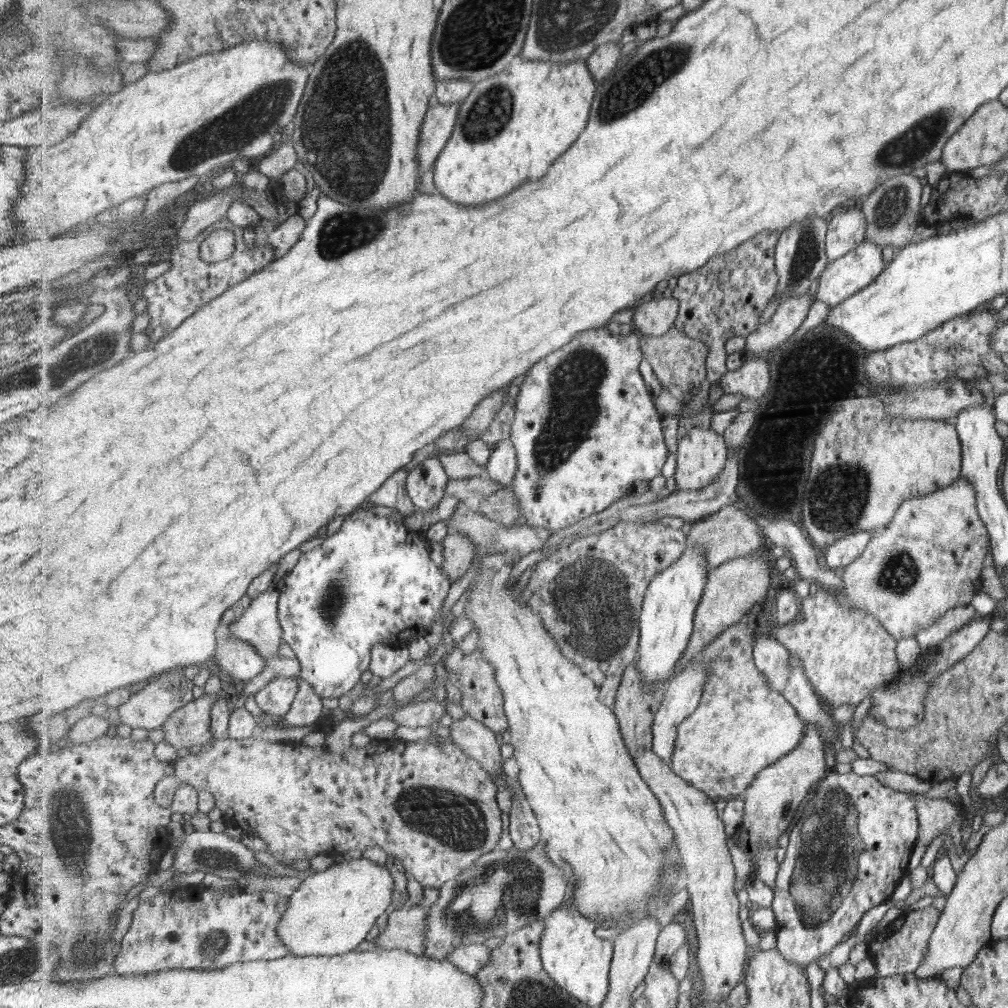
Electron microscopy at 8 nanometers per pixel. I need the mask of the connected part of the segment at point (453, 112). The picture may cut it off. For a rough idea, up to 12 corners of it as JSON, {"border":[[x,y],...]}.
{"border":[[464,101],[439,102],[423,120],[418,159],[422,172],[453,136]]}

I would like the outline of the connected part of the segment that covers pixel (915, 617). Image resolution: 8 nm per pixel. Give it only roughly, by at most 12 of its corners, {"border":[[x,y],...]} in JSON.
{"border":[[974,485],[903,502],[839,595],[895,640],[971,600]]}

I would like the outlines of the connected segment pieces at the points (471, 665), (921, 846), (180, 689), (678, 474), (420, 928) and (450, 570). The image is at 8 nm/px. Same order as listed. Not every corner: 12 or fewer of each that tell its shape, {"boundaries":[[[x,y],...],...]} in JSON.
{"boundaries":[[[458,646],[444,666],[459,675],[465,715],[498,736],[509,731],[495,666]],[[915,796],[919,814],[918,841],[909,870],[919,865],[929,843],[957,817],[952,799]],[[183,670],[149,681],[113,713],[123,725],[162,729],[193,701]],[[692,428],[677,442],[677,488],[701,490],[726,467],[723,435]],[[429,907],[394,910],[373,942],[425,954]],[[447,534],[440,568],[451,582],[467,574],[475,546],[463,534]]]}

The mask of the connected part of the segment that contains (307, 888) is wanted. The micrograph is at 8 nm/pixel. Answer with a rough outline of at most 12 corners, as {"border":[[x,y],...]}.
{"border":[[362,856],[309,875],[279,921],[291,955],[355,950],[393,904]]}

